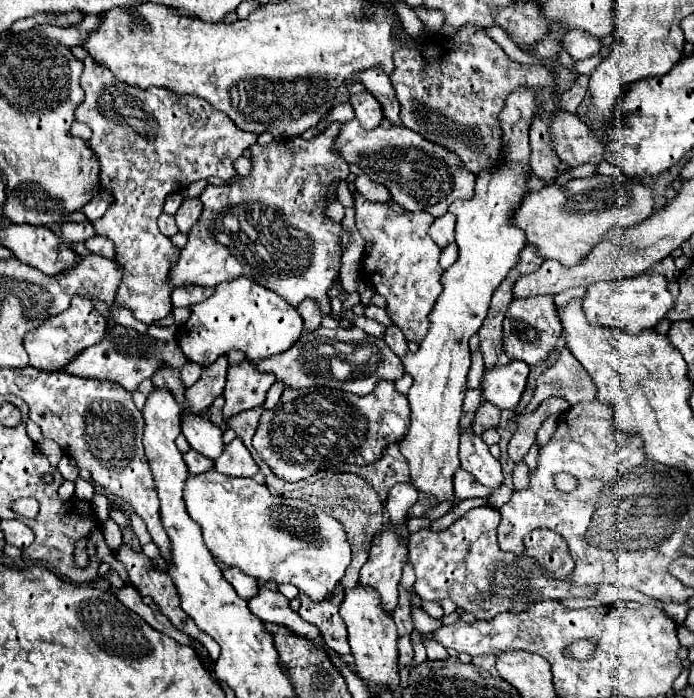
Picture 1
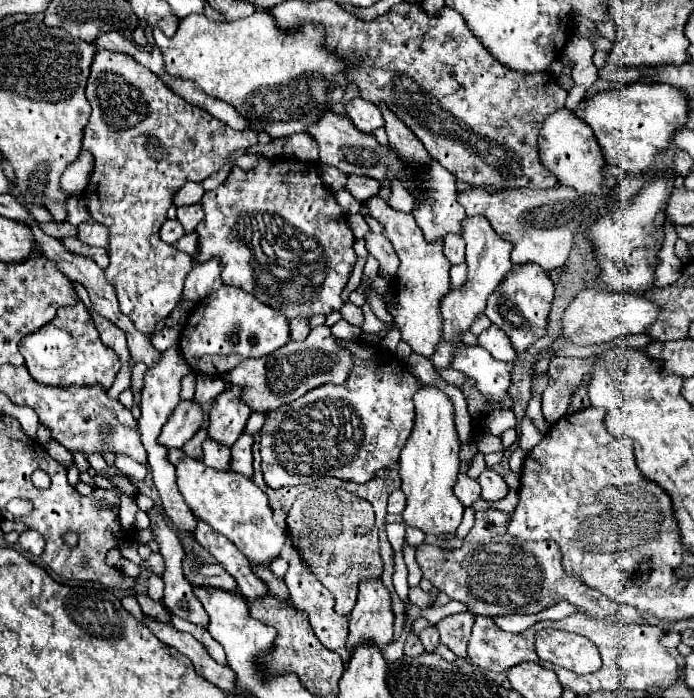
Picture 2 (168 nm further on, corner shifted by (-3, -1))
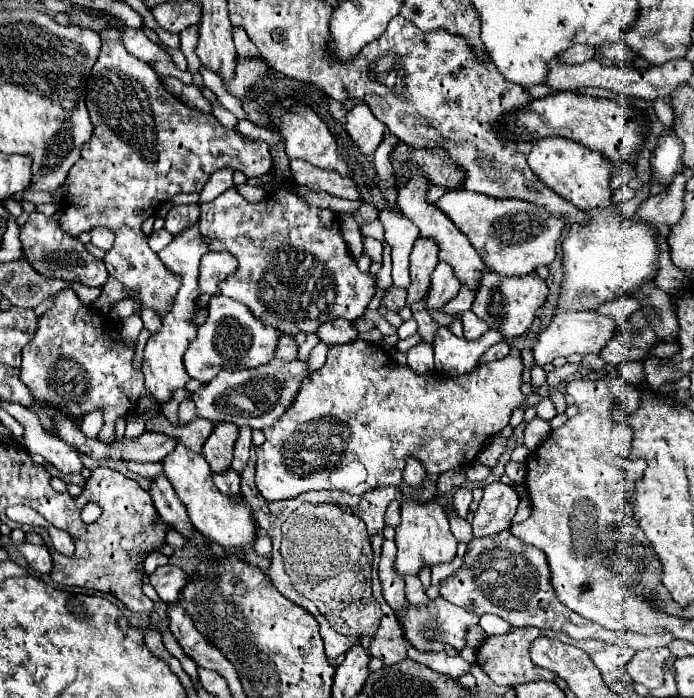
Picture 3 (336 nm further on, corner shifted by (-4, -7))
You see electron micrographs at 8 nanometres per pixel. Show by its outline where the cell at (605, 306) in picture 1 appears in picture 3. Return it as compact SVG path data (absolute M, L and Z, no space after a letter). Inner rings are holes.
M585 310L585 312L561 312L557 314L551 324L539 334L537 344L533 346L533 358L535 364L539 366L547 366L551 364L555 358L567 358L571 354L599 354L603 350L603 346L615 336L617 324L611 316L601 316L597 312Z

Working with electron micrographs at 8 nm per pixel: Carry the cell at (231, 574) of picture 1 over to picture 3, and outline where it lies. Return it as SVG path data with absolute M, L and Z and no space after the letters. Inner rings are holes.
M167 564L167 566L159 566L149 576L149 580L151 580L151 586L155 588L155 592L159 594L159 598L169 604L169 602L179 600L181 590L183 590L183 586L187 582L187 574L181 568Z

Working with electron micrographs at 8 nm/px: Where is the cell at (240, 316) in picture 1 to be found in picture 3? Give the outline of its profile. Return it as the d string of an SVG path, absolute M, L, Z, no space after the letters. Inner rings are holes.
M213 296L207 308L209 316L205 324L199 326L197 338L193 340L183 358L185 370L193 380L207 384L221 370L249 370L263 366L273 358L275 344L279 338L277 330L267 330L267 326L261 320L257 320L245 304L225 296Z

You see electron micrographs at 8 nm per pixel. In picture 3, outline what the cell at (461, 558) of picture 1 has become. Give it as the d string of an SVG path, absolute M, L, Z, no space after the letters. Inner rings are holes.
M499 532L495 536L487 538L475 538L469 542L463 568L451 576L447 576L441 582L439 594L469 612L475 612L477 616L483 614L497 614L503 620L507 620L511 626L537 626L541 630L555 630L571 636L573 640L601 640L607 644L623 644L631 646L633 650L645 650L645 648L661 648L667 646L673 636L669 632L665 634L637 634L627 630L607 630L591 620L583 620L581 616L575 616L567 606L563 606L553 588L551 588L551 572L547 568L547 560L543 552L537 548L527 548L527 544L521 544L519 538L511 536L511 532Z

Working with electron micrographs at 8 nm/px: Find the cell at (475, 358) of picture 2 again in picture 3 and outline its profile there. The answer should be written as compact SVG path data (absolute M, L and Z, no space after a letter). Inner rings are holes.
M439 328L433 338L435 368L443 376L461 376L479 366L483 350L501 342L503 334L499 330L487 330L479 340L465 340L451 334L449 328Z

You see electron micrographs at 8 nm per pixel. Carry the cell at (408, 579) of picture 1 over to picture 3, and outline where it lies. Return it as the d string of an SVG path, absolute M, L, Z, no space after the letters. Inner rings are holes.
M393 500L385 512L385 524L387 526L399 526L399 516L401 516L401 506L397 500Z

